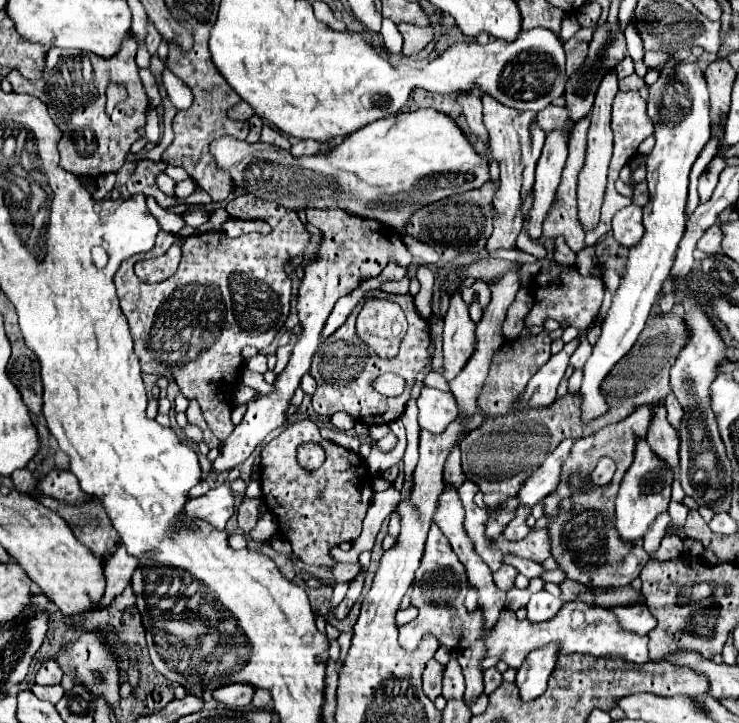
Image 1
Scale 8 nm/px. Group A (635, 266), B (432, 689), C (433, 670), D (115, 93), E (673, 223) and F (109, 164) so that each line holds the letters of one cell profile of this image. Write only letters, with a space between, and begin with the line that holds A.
A E
B C
D
F

